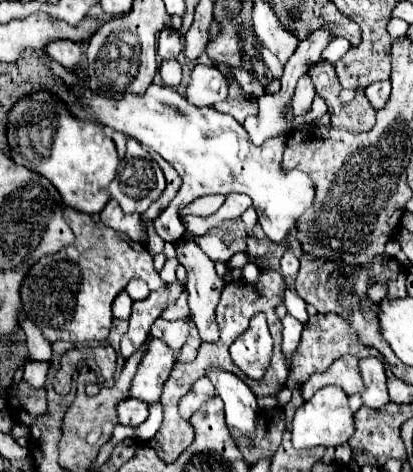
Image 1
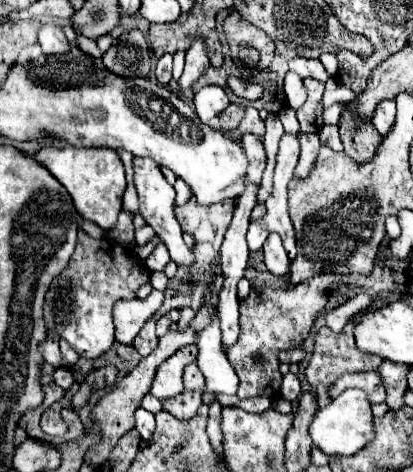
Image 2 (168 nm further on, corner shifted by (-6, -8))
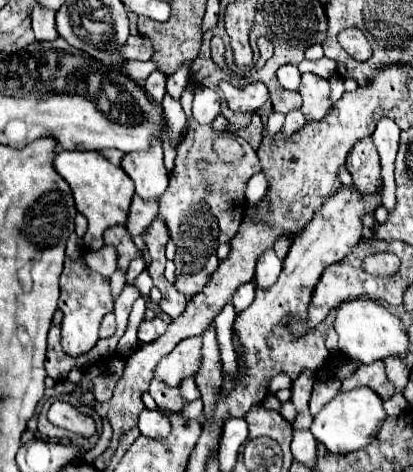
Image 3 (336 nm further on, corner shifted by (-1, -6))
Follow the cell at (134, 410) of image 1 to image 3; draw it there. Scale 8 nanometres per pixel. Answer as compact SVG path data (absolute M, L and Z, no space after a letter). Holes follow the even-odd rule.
M142 410L138 428L146 438L166 438L172 430L170 418L160 410Z

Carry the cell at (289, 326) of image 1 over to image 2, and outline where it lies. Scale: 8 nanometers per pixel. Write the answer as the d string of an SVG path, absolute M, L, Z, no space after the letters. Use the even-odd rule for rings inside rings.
M285 374L283 376L283 384L281 384L281 396L285 398L285 400L289 400L289 402L295 402L295 400L299 400L299 396L301 396L301 382L299 382L299 378L295 376L295 374Z

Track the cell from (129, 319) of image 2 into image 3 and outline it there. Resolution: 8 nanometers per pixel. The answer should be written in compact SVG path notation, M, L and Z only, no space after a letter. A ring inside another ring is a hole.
M106 314L104 320L102 320L102 326L100 326L100 338L110 338L112 334L116 332L116 320L114 320L114 314Z

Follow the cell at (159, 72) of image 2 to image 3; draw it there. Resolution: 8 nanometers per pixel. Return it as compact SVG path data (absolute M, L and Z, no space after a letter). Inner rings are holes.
M158 70L158 72L152 72L148 78L146 78L146 82L144 82L144 90L146 90L146 94L150 94L150 98L158 104L158 102L162 102L162 98L164 98L164 94L166 94L166 76Z

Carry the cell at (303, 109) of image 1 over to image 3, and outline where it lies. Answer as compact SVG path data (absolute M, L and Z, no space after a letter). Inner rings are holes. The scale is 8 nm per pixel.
M302 74L302 82L298 88L300 96L302 96L302 112L306 116L306 120L322 120L330 108L332 108L332 100L330 100L330 84L328 80L316 76L316 74Z

